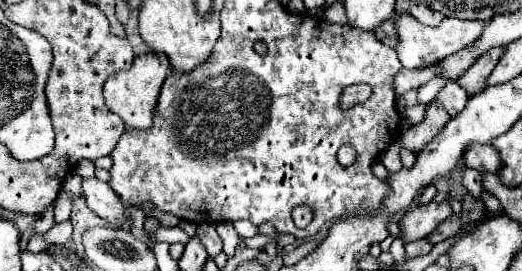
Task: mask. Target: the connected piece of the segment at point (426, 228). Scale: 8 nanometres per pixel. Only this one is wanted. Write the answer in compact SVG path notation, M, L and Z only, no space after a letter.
M432 200L430 204L420 204L412 210L408 210L400 222L402 226L402 234L404 234L404 242L412 242L412 240L420 240L426 234L430 234L440 222L444 222L448 216L452 216L452 208L450 202L436 202Z

